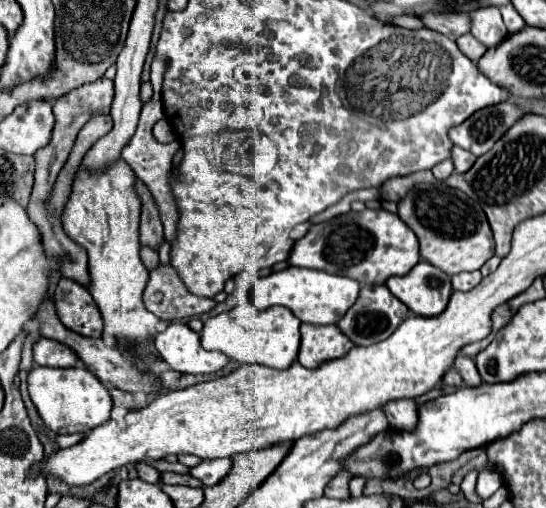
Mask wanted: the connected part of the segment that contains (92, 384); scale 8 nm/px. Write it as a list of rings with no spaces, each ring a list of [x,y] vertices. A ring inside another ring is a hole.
[[[33,367],[27,375],[29,395],[35,403],[43,423],[59,433],[89,433],[91,429],[103,425],[111,413],[111,395],[103,383],[85,367]]]

